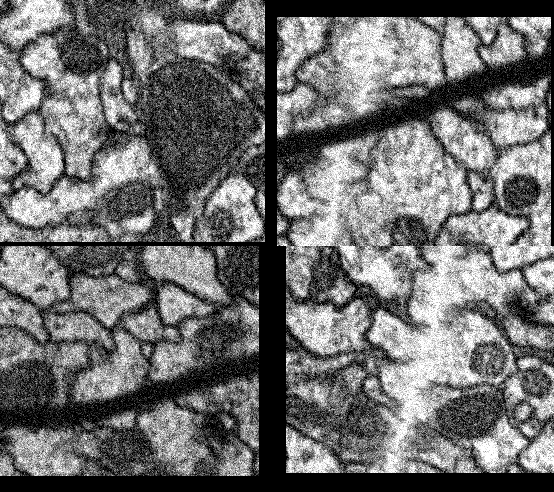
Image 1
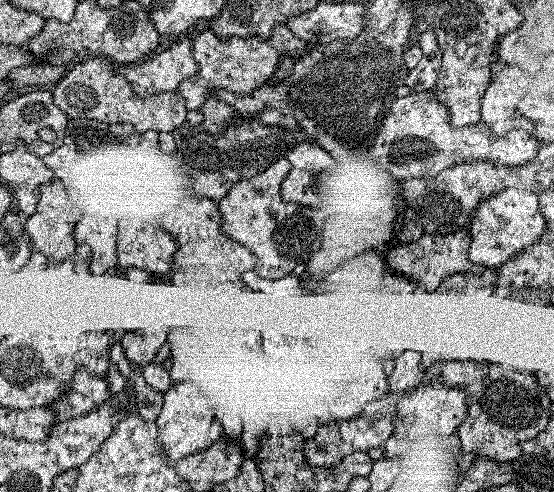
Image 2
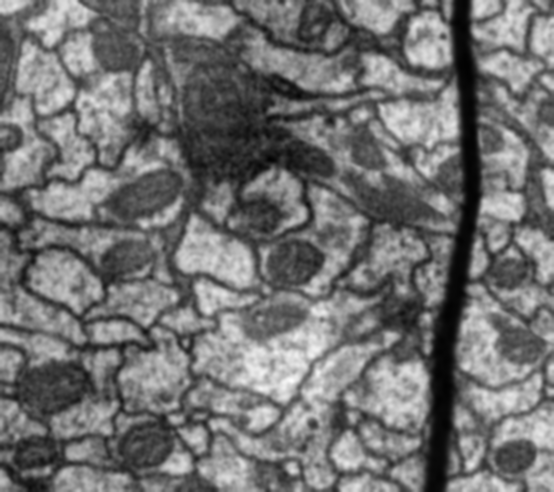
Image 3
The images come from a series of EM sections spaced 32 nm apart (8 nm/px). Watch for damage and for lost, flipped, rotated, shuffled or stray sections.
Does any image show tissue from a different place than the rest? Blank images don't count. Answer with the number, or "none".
none

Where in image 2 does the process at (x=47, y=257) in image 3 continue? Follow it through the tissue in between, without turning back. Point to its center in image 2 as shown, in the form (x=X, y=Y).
(x=509, y=221)

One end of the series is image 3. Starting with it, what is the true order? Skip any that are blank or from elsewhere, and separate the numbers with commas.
3, 1, 2

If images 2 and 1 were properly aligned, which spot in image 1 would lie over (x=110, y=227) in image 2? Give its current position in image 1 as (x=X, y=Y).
(x=450, y=56)

